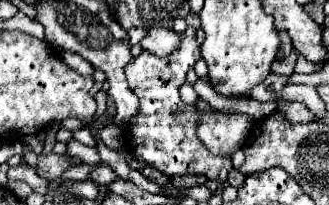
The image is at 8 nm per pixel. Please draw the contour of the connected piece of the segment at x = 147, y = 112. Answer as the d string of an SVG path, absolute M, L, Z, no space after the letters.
M188 27L180 47L164 57L158 59L144 51L140 57L132 59L126 67L126 79L132 93L138 97L140 107L134 115L132 123L128 125L126 133L126 149L132 157L144 159L148 165L160 169L164 175L204 175L212 181L226 181L228 171L232 169L230 157L216 155L212 157L210 151L198 141L196 137L196 109L180 101L178 87L184 83L186 73L190 67L201 58L200 45L196 43L196 29Z

